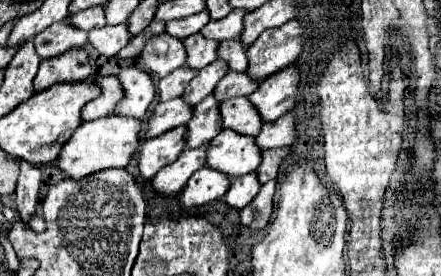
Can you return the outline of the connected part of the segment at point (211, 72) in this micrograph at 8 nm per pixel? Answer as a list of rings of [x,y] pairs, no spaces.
[[[217,59],[213,61],[211,65],[199,69],[195,73],[195,77],[191,79],[189,87],[185,89],[183,93],[183,99],[187,99],[187,103],[191,105],[197,105],[201,103],[209,93],[213,93],[215,85],[219,83],[219,79],[227,73],[227,63],[223,59]]]

